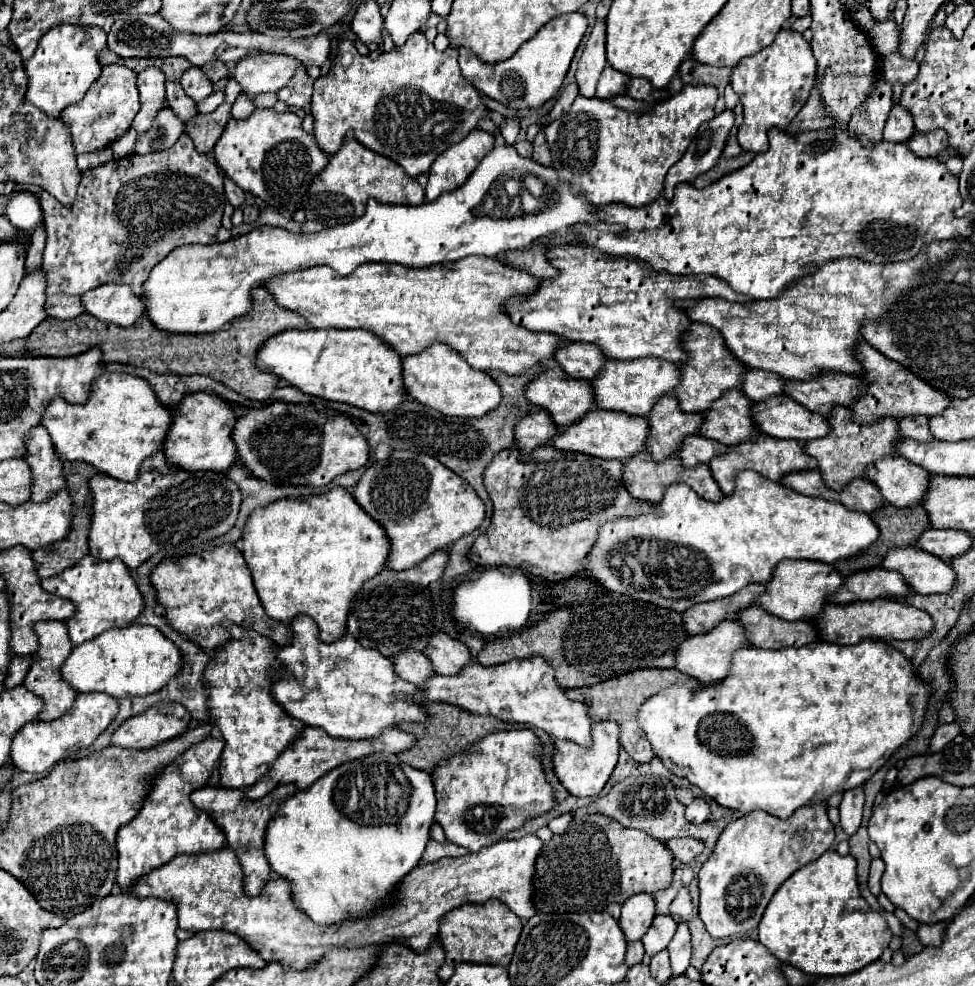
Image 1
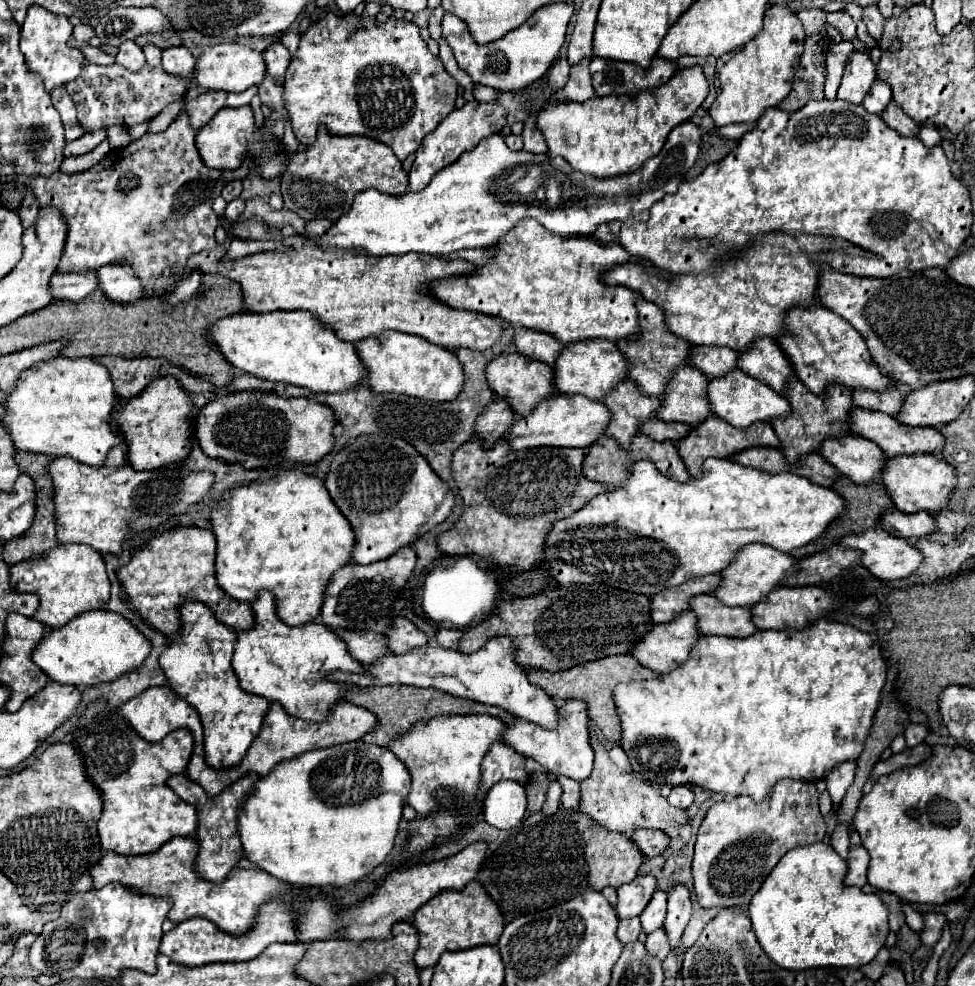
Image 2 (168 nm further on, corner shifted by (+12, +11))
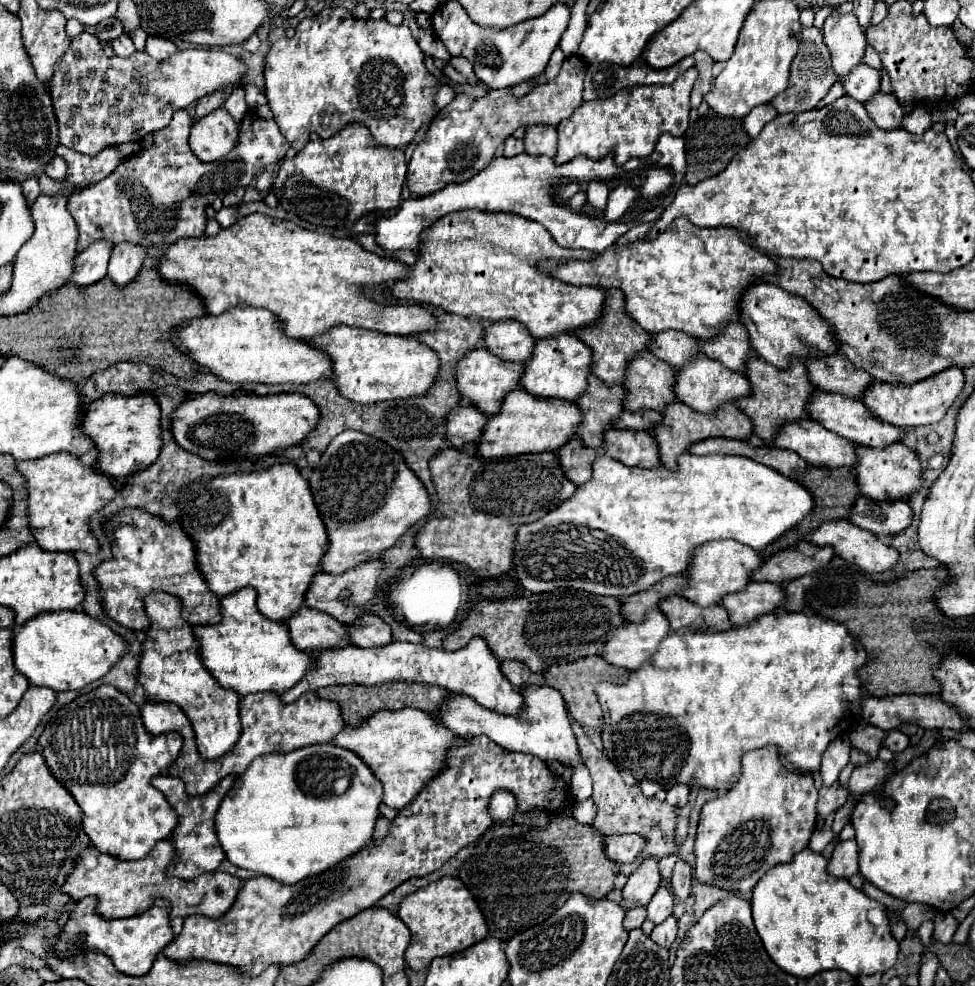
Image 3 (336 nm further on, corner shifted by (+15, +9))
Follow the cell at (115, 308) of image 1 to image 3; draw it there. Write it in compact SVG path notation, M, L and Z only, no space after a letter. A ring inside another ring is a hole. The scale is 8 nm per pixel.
M132 242L116 244L108 264L108 276L118 286L126 286L134 278L134 274L140 272L146 256L148 256L148 248L142 248L138 244L132 244Z

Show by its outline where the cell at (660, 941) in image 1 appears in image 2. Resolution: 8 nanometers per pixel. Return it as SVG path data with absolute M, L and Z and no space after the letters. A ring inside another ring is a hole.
M655 892L653 898L649 900L647 908L643 910L643 914L639 916L641 918L641 928L645 934L651 934L655 932L657 928L663 926L663 920L665 920L665 912L667 912L667 894L665 892Z

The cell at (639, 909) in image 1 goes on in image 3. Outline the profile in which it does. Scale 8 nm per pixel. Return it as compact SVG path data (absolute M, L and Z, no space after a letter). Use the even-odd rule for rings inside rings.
M646 858L630 876L628 882L622 890L624 894L624 902L622 906L626 910L634 908L634 906L646 906L650 902L650 898L654 896L654 892L660 886L660 870L658 870L658 860L656 858Z

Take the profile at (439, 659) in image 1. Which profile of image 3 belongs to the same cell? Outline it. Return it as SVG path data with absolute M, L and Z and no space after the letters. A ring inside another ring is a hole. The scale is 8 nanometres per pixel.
M364 614L356 622L348 624L346 628L348 628L350 644L360 646L360 648L376 648L376 646L384 646L392 640L390 626L384 624L374 614Z

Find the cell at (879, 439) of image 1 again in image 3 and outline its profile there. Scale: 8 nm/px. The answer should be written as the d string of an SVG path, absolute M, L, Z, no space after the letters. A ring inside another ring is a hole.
M754 356L748 358L746 362L746 378L750 382L752 388L752 396L740 398L736 404L738 408L752 420L752 430L758 438L762 438L764 442L770 444L770 440L776 436L776 430L786 424L786 422L794 422L798 418L808 418L806 414L806 404L812 396L814 386L808 380L806 368L802 364L800 358L792 356L790 358L790 366L780 370L768 362L764 362L762 358Z

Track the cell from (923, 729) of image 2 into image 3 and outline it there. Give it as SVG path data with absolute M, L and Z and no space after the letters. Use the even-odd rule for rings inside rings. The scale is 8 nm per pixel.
M898 730L886 732L886 736L884 736L884 740L882 740L882 746L884 746L884 748L890 748L892 752L902 752L902 750L906 750L906 746L908 746L908 736L902 734L902 732L898 732Z

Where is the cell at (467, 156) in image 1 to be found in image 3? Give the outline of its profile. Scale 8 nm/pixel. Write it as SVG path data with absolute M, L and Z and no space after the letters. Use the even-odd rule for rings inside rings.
M570 56L556 80L534 86L526 96L516 98L510 88L490 90L486 96L476 98L466 92L458 92L454 100L436 114L424 138L416 144L408 162L406 186L418 196L428 196L434 190L442 190L448 184L462 184L474 178L480 170L492 162L498 146L514 134L520 126L548 124L558 126L562 120L582 104L582 82L586 64L578 56Z

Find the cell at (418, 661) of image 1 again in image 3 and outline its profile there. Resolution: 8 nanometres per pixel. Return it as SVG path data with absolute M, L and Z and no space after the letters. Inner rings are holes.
M302 606L294 616L284 620L290 632L290 640L302 652L320 652L336 646L348 646L346 626L328 618L320 610Z

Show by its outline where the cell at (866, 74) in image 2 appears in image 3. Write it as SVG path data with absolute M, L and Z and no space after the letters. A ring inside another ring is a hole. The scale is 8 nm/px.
M832 12L822 26L822 36L832 54L832 66L838 76L844 76L846 70L852 70L852 66L862 62L866 38L858 18L852 12Z

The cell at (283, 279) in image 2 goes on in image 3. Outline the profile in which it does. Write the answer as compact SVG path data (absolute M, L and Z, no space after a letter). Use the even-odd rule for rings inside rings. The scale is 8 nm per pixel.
M250 214L216 236L180 238L156 254L158 274L170 284L190 286L208 314L222 314L236 304L252 304L280 318L290 338L306 340L336 324L376 330L382 334L414 336L436 326L436 318L422 306L376 304L360 292L364 286L388 284L404 278L410 266L380 258L364 250L354 238L318 234L264 214Z

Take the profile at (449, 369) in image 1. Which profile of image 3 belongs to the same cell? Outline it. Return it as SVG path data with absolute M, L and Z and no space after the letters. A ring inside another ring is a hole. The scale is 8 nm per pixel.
M338 324L324 334L308 338L308 344L332 360L332 382L338 392L360 404L424 394L438 374L436 352L412 336L386 336Z

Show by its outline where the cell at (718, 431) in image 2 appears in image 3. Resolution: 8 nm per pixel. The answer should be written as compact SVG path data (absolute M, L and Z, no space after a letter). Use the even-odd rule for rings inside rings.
M672 402L664 412L662 412L662 422L656 424L652 428L652 436L658 444L660 450L660 462L662 466L676 470L676 458L694 442L700 442L704 438L712 438L712 436L722 436L722 438L736 438L736 440L746 440L748 436L752 436L752 422L746 414L742 414L738 410L736 404L724 404L720 406L716 412L712 414L700 414L696 410L692 410L690 406L682 404L682 402Z

